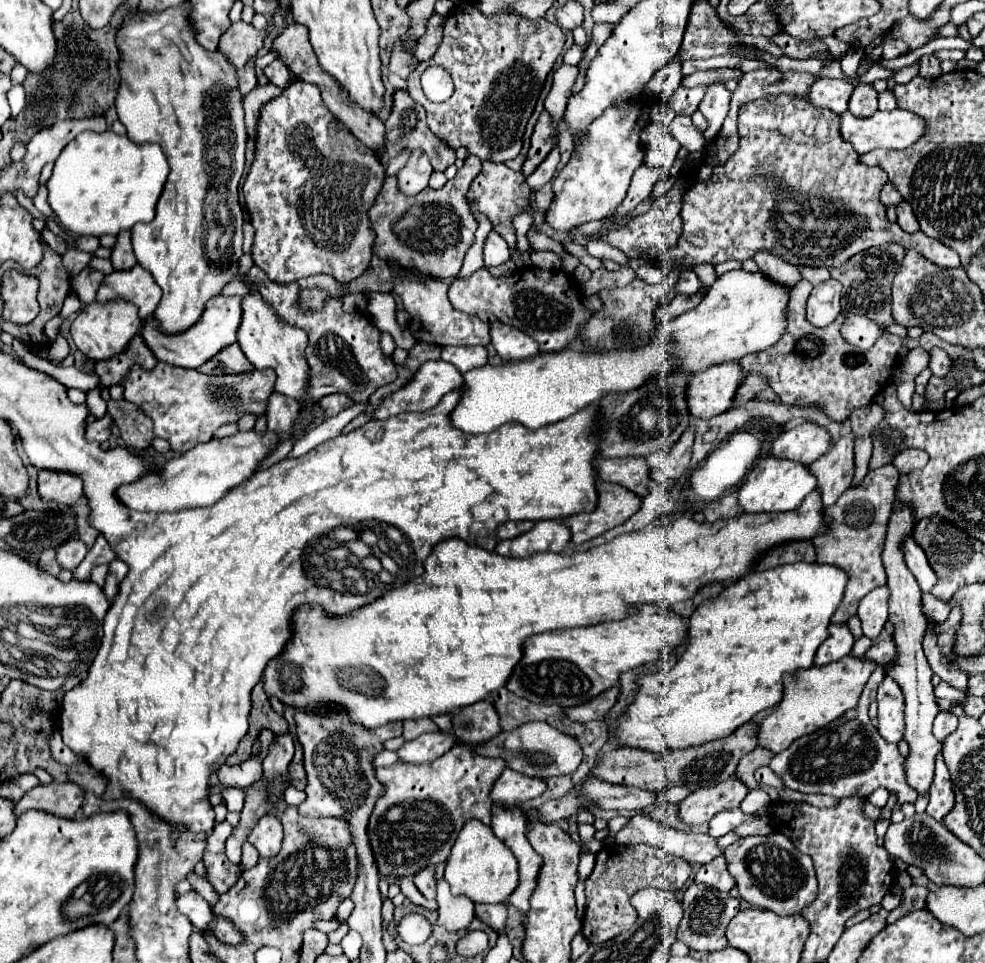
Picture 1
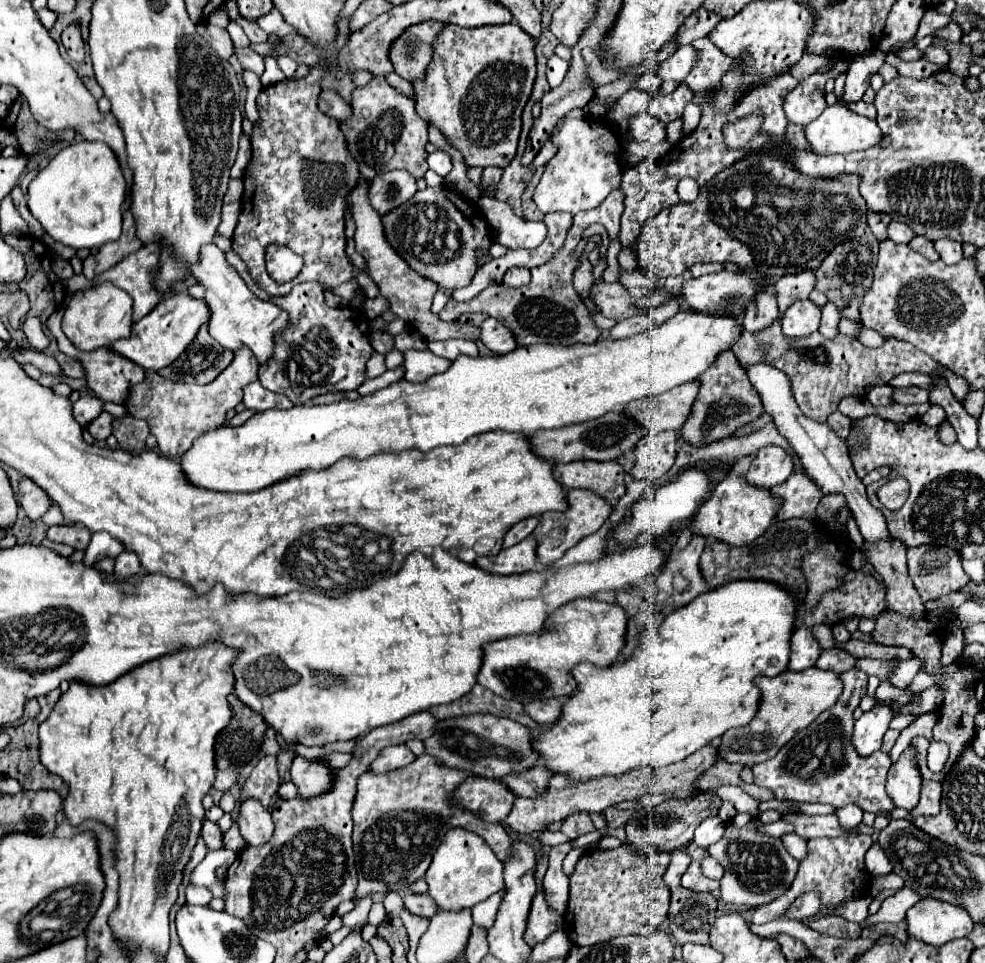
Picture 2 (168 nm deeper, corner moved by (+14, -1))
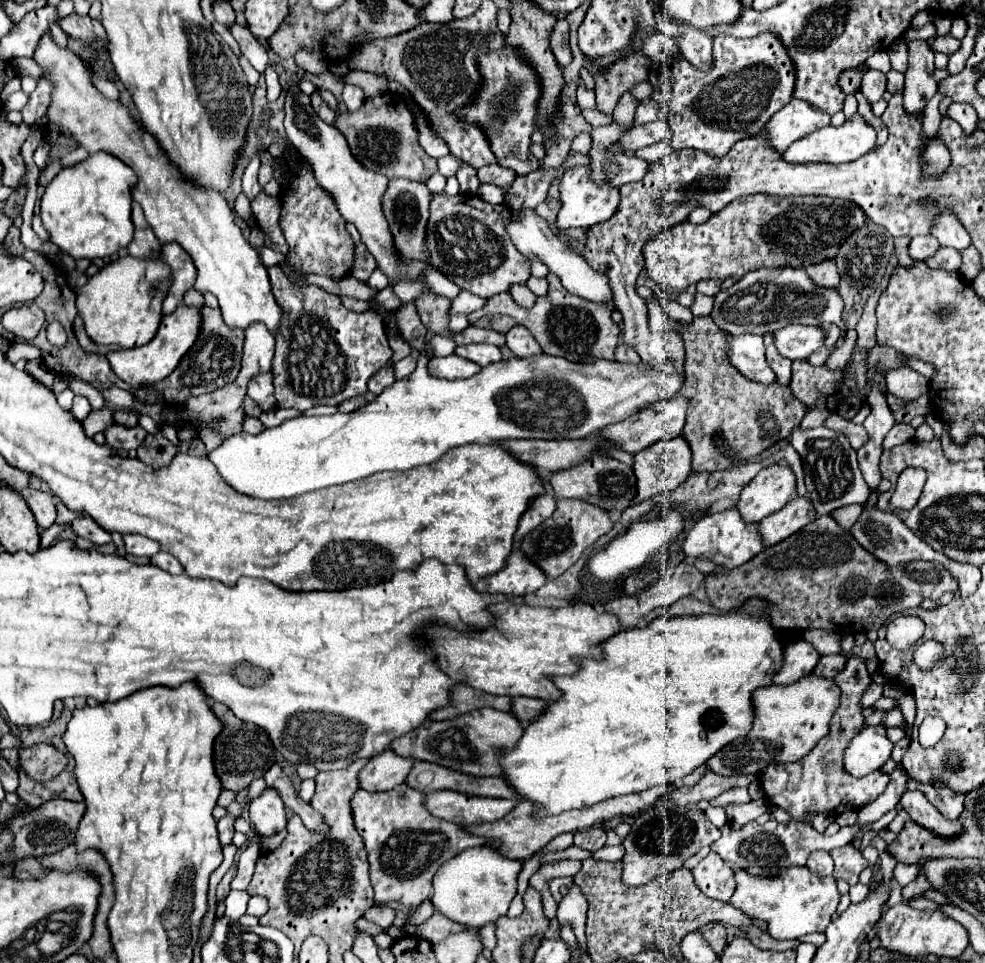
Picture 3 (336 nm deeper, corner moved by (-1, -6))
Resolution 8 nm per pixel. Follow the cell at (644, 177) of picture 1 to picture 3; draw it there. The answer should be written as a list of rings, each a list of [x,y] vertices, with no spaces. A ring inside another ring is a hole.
[[[553,272],[547,274],[549,280],[549,292],[543,298],[537,298],[537,302],[531,308],[519,306],[509,292],[501,292],[487,300],[487,306],[479,312],[471,312],[467,316],[469,324],[475,324],[479,318],[487,315],[513,316],[517,324],[525,326],[535,340],[539,342],[541,350],[551,356],[563,356],[571,362],[591,362],[597,358],[615,358],[615,348],[619,344],[619,326],[611,320],[611,302],[609,304],[597,304],[587,298],[571,294],[555,276]]]

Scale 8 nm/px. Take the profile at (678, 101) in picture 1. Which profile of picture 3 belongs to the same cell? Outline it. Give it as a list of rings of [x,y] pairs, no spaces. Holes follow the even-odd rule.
[[[761,32],[753,38],[733,38],[733,36],[717,36],[713,38],[713,56],[715,66],[711,72],[699,72],[687,64],[687,60],[677,58],[671,64],[671,82],[673,82],[673,100],[669,110],[669,128],[673,130],[673,148],[697,148],[713,156],[723,156],[737,140],[757,134],[769,118],[783,108],[793,98],[797,70],[795,64],[783,46],[781,38],[775,32]]]

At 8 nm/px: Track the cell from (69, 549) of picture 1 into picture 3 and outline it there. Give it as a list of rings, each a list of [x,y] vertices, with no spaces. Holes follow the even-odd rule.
[[[79,516],[73,520],[71,524],[73,532],[93,544],[109,544],[111,542],[111,534],[103,532],[103,528],[99,528],[93,520],[87,520],[87,516]]]

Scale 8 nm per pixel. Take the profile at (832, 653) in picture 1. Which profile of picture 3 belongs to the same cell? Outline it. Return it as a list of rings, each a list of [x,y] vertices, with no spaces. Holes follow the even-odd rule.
[[[797,640],[789,644],[783,650],[783,656],[785,656],[783,668],[781,672],[775,674],[773,684],[793,684],[803,676],[809,676],[821,660],[821,654],[807,640]]]

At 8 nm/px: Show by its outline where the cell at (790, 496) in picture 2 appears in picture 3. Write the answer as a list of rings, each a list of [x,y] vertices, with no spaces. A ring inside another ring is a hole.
[[[797,496],[797,498],[789,500],[781,510],[773,512],[771,516],[767,516],[761,522],[761,536],[763,536],[765,546],[773,546],[773,544],[785,540],[787,536],[795,534],[797,530],[801,530],[803,526],[813,522],[815,516],[817,516],[817,512],[809,498]]]

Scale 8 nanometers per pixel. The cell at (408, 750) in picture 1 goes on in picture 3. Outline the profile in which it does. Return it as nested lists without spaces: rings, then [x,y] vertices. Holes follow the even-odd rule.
[[[387,748],[379,756],[371,758],[369,764],[359,772],[359,784],[369,792],[391,790],[405,782],[411,768],[413,768],[411,758],[399,756],[397,752]]]

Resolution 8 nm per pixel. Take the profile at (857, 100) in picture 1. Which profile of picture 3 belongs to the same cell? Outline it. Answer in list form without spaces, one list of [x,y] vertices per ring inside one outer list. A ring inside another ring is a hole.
[[[867,70],[865,72],[863,84],[861,84],[861,92],[871,104],[883,98],[885,88],[887,88],[887,76],[883,72],[879,72],[879,70]]]

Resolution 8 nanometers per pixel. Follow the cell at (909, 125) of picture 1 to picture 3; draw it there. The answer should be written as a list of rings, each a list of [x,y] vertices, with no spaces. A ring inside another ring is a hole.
[[[855,114],[849,120],[845,120],[845,124],[837,126],[837,128],[825,126],[825,128],[811,132],[803,140],[797,140],[795,144],[791,144],[791,148],[787,148],[783,158],[787,162],[795,162],[795,164],[803,164],[803,162],[831,162],[831,164],[851,162],[851,160],[857,160],[859,156],[867,154],[871,148],[875,148],[875,142],[877,142],[877,132],[873,130],[873,126],[867,124],[867,120],[861,114]]]

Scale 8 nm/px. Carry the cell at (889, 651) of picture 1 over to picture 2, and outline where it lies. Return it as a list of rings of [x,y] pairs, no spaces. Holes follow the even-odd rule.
[[[828,649],[828,651],[822,651],[820,659],[816,661],[816,667],[824,669],[824,671],[842,673],[846,669],[852,669],[854,663],[856,663],[856,657],[852,657],[850,653],[838,651],[838,649]]]

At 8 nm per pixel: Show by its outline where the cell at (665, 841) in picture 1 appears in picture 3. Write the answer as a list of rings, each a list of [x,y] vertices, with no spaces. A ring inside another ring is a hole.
[[[807,866],[791,868],[783,872],[783,876],[771,880],[735,870],[735,882],[737,890],[731,896],[731,904],[755,920],[767,922],[769,934],[777,940],[793,940],[811,932],[825,932],[841,898],[833,876],[817,876],[809,872]]]

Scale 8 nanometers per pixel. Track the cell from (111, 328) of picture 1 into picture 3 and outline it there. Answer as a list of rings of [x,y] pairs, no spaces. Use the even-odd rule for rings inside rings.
[[[125,256],[109,262],[77,290],[77,308],[87,336],[99,346],[117,344],[121,348],[137,348],[151,342],[161,322],[163,292],[159,288],[167,284],[167,276],[167,266],[159,264],[159,256],[153,260]]]

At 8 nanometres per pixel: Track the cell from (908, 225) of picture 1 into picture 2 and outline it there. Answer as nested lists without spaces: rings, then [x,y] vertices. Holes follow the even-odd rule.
[[[892,221],[888,227],[888,239],[892,239],[894,243],[910,243],[914,239],[914,231],[904,223]]]

